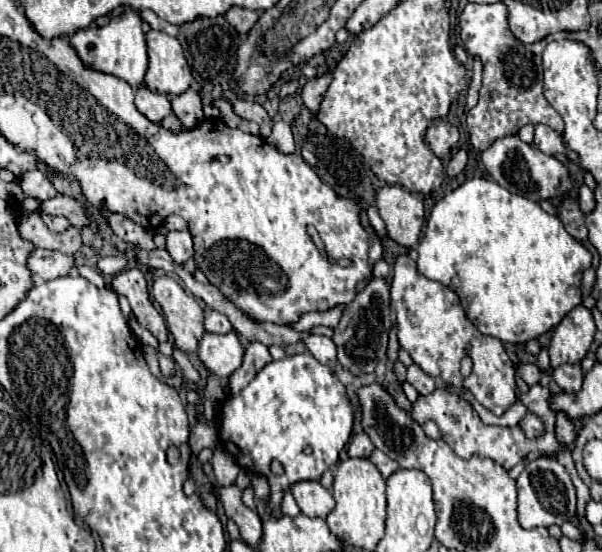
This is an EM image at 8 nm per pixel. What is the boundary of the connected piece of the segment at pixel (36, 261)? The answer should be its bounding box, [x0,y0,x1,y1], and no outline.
[28,249,74,281]

